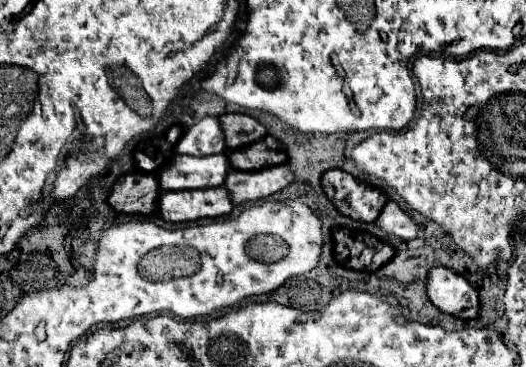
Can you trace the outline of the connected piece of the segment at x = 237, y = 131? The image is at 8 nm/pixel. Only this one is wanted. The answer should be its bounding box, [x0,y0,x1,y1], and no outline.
[219,113,267,149]

